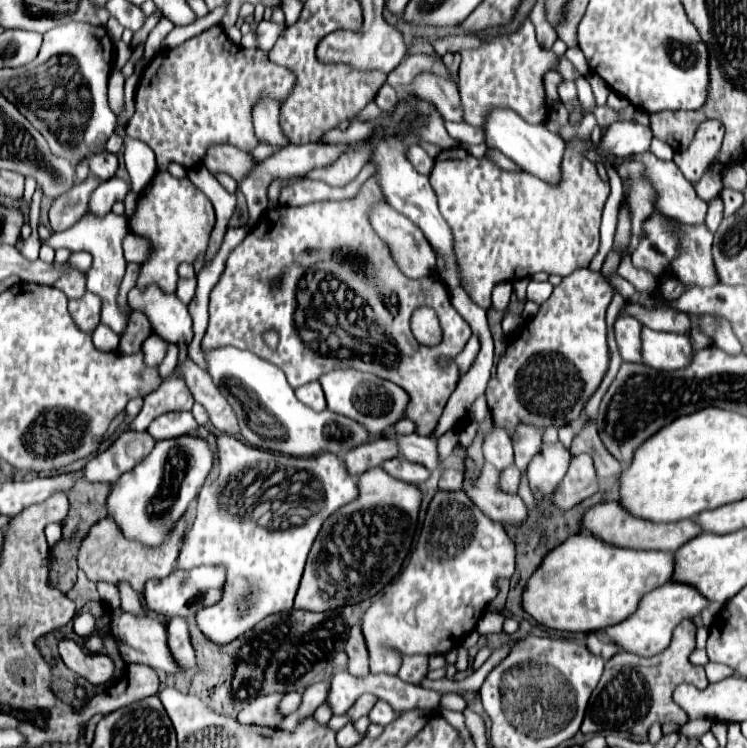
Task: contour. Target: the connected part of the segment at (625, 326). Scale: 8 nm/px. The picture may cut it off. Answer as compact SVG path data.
M621 311L617 315L613 331L615 331L617 349L623 357L623 361L641 363L641 353L639 353L639 349L641 349L639 347L641 345L641 323L635 317Z

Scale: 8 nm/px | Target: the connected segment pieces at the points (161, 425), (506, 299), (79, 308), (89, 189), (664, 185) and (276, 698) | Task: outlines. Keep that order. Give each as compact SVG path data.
M169 413L157 417L147 431L159 441L159 439L171 439L179 435L191 435L197 427L199 425L191 413Z
M509 281L505 283L497 283L495 289L493 289L493 309L499 309L499 311L505 311L507 305L509 305L511 299L511 293L513 293L513 285Z
M89 291L75 301L69 301L69 313L75 321L75 325L87 333L93 335L95 327L99 325L99 315L101 315L101 299L97 295L89 295Z
M89 175L85 181L75 183L71 191L67 191L63 197L55 199L49 211L49 221L53 231L61 231L71 227L75 221L79 221L89 205L89 197L95 191L95 187L101 181L95 175Z
M643 153L635 159L647 165L645 173L657 191L657 211L661 211L663 215L671 215L685 225L705 223L707 203L695 193L695 185L683 177L673 161L657 159L653 153Z
M273 693L273 695L265 695L261 699L255 699L239 713L239 721L253 723L253 725L267 725L267 727L281 725L281 721L285 719L285 715L279 713L281 699L283 699L281 693Z

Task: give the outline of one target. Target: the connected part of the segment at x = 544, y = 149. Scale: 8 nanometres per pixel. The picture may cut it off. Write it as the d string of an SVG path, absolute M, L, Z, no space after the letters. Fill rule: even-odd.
M497 109L497 111L491 111L483 129L485 129L485 135L487 135L489 147L499 149L503 155L513 159L527 173L531 173L531 175L535 175L535 177L551 183L551 185L559 183L565 141L559 135L553 135L551 131L547 131L545 125L541 125L541 127L529 125L521 117L517 117L515 111Z

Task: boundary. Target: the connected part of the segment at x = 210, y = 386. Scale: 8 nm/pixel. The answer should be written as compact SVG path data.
M187 359L183 371L185 371L185 379L189 383L189 389L195 397L195 401L207 409L209 419L215 425L215 429L219 429L221 433L237 437L239 423L235 417L235 411L231 409L227 399L221 395L221 391L217 389L217 385L209 377L209 373L199 369L191 359Z

